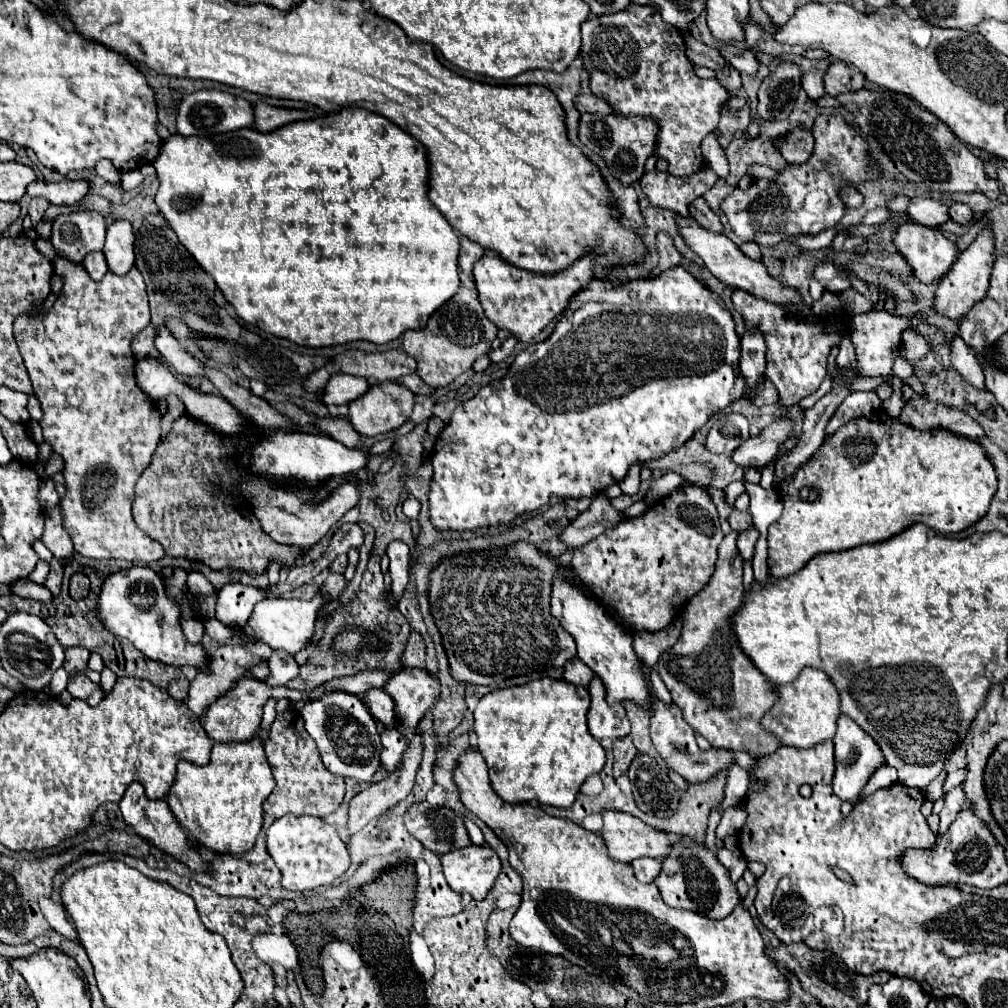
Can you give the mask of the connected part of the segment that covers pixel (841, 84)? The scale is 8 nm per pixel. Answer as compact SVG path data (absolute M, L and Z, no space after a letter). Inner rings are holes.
M837 62L829 66L823 80L825 80L825 90L829 92L829 96L855 92L865 86L865 76L861 76L861 72L853 68L853 64L845 64L845 62Z

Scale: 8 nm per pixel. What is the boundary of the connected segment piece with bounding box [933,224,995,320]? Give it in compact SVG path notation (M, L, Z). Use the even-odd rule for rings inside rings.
M985 224L981 228L981 232L977 234L977 238L973 240L973 244L965 252L959 254L951 272L947 272L947 276L939 282L935 302L933 302L933 310L941 316L951 318L951 320L963 320L965 314L977 302L985 300L987 290L989 290L989 278L991 278L993 262L995 262L995 234L993 234L993 226Z

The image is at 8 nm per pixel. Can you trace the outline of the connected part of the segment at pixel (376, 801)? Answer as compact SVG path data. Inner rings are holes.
M411 732L407 736L409 740L409 748L405 750L405 760L401 760L401 766L397 766L397 772L391 772L385 780L377 782L377 784L371 784L367 786L365 790L361 790L353 800L351 800L351 806L349 806L349 820L347 820L347 830L349 834L355 834L359 830L363 830L373 818L381 816L385 810L389 810L391 806L395 806L397 802L401 802L413 788L415 784L415 774L417 774L417 768L421 764L421 758L423 758L423 734L421 732Z

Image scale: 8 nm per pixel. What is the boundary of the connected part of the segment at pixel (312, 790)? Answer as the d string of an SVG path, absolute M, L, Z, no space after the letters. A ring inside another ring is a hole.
M285 710L283 714L277 714L275 722L269 728L269 738L265 742L265 754L273 768L275 776L275 788L269 794L269 798L263 802L263 812L271 814L275 818L287 816L287 814L307 814L323 818L339 808L345 794L345 784L341 776L331 774L317 752L315 742L303 728L303 718L297 710Z

